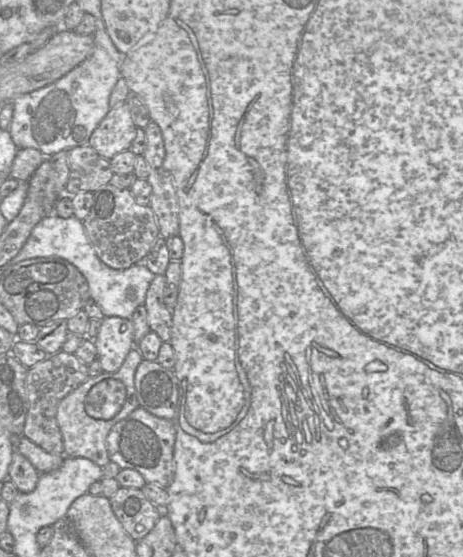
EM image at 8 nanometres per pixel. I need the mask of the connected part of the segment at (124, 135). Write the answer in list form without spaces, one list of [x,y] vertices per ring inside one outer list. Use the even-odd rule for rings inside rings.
[[[127,102],[114,108],[110,108],[106,116],[92,132],[88,145],[92,147],[100,156],[110,160],[116,154],[129,150],[137,132],[131,116],[131,111]]]

